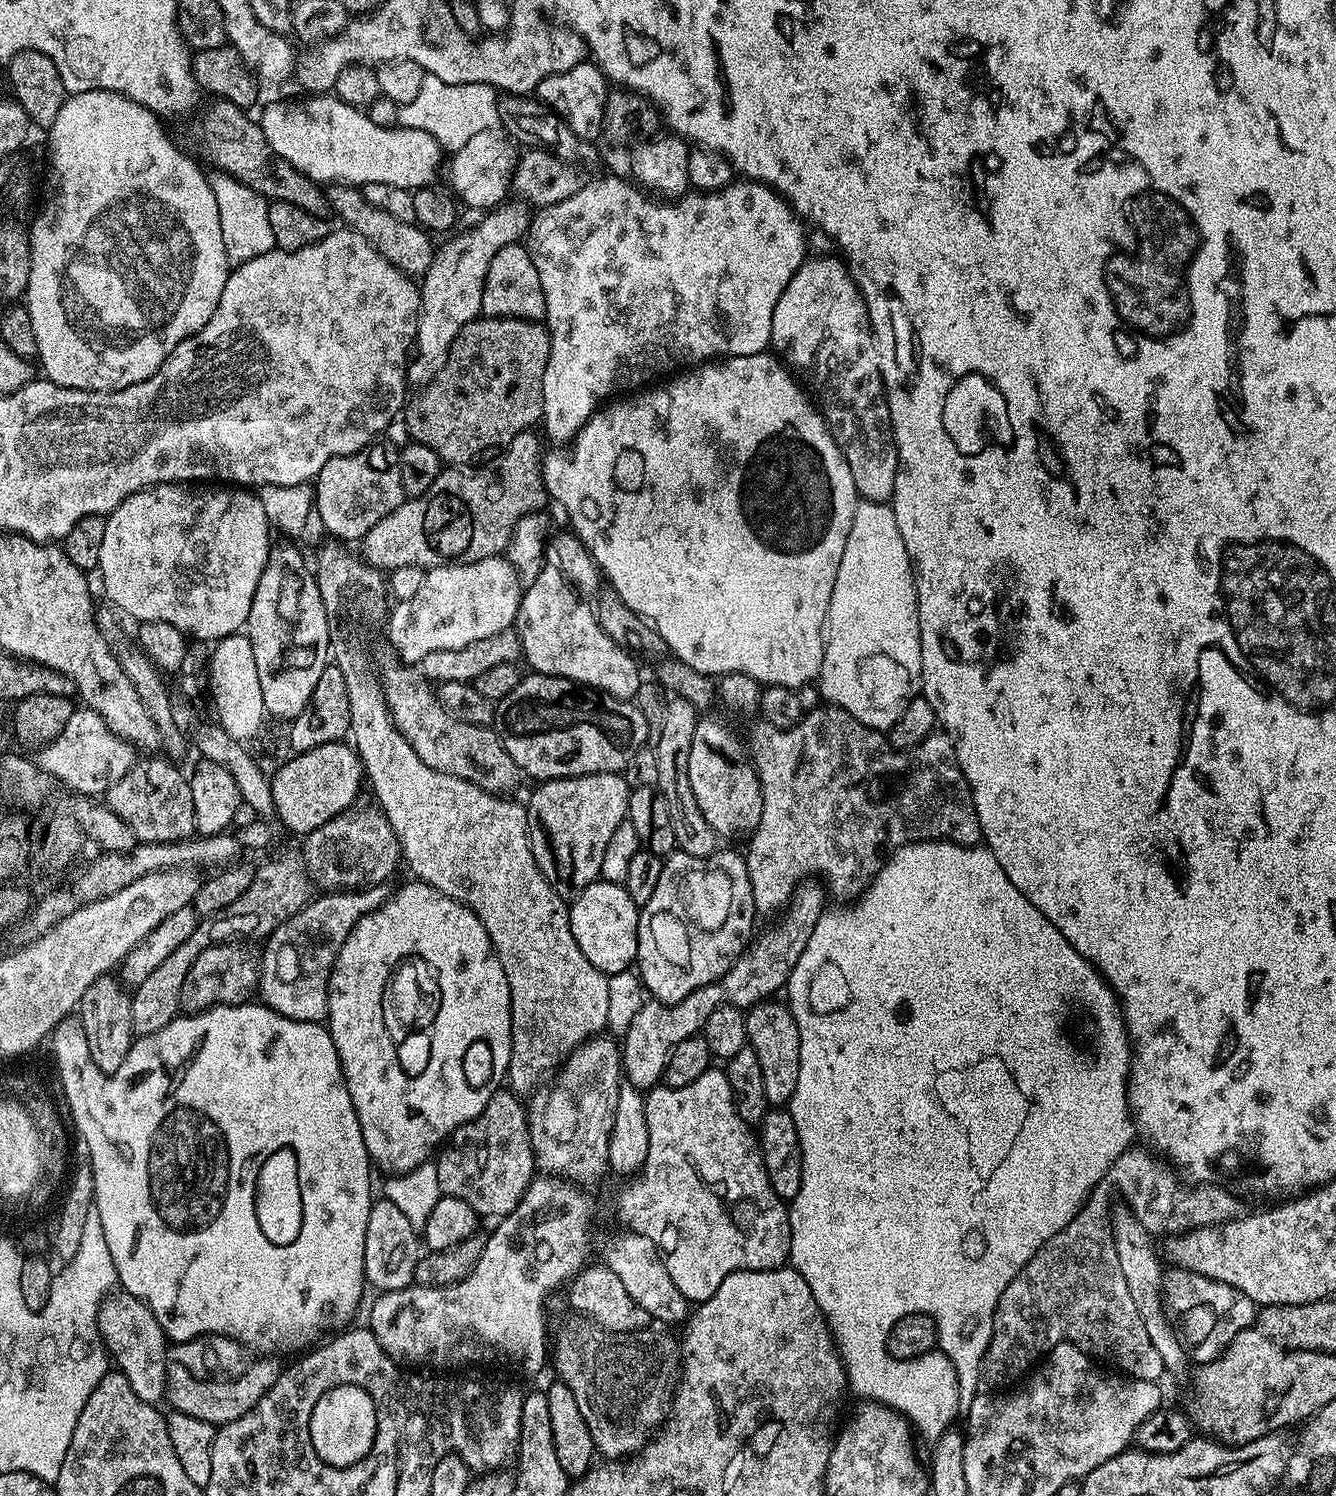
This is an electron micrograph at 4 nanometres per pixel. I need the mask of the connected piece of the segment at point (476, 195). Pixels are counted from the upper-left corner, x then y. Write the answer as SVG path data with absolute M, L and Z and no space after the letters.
M496 130L474 134L474 138L470 138L470 142L466 142L466 146L455 149L451 153L452 161L449 164L447 161L446 164L446 176L448 172L449 184L447 187L454 193L455 199L461 205L469 204L472 208L484 208L480 210L491 210L505 203L507 196L504 195L509 195L512 185L512 171L516 168L518 159L518 152L515 150L517 151Z

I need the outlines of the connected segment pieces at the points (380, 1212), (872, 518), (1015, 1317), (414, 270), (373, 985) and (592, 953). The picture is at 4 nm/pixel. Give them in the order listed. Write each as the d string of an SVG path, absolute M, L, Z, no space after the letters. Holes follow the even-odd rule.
M380 1198L373 1203L370 1210L370 1222L366 1222L366 1254L364 1255L364 1279L369 1285L376 1287L377 1293L397 1292L409 1287L416 1279L416 1267L422 1255L422 1240L418 1230L410 1226L410 1218L402 1215L402 1210L394 1206L387 1198Z
M860 500L854 510L854 522L850 526L850 538L846 538L846 550L842 550L842 562L838 562L838 578L834 578L834 594L830 594L828 607L828 623L824 634L824 653L818 677L821 697L836 708L844 708L858 722L877 730L887 730L898 722L902 710L910 703L913 696L921 695L920 679L922 678L922 646L918 630L918 602L916 601L916 577L912 574L912 563L906 554L906 542L902 542L902 534L898 534L898 522L894 518L891 503L870 502Z
M1144 1146L1129 1148L1112 1163L1106 1183L1097 1184L1087 1202L1080 1207L1080 1213L1062 1231L1054 1234L1054 1238L1050 1238L1050 1242L1046 1242L1042 1250L1026 1262L1014 1282L1002 1290L994 1314L990 1346L984 1355L982 1376L985 1381L1004 1384L1015 1376L1023 1377L1037 1361L1047 1357L1051 1348L1062 1342L1078 1346L1097 1361L1131 1379L1161 1379L1164 1364L1154 1343L1150 1342L1140 1314L1104 1312L1104 1308L1100 1308L1100 1288L1104 1288L1104 1280L1116 1284L1116 1288L1126 1282L1112 1233L1106 1230L1106 1213L1110 1208L1106 1185L1117 1188L1124 1195L1123 1203L1140 1218L1140 1225L1156 1238L1207 1224L1222 1224L1241 1215L1234 1193L1215 1188L1217 1185L1212 1182L1199 1186L1183 1184L1179 1175L1181 1173L1167 1160Z
M329 184L326 188L326 204L329 209L336 211L339 223L351 232L362 234L386 262L390 262L398 270L416 278L428 271L434 257L433 237L425 232L419 224L400 220L394 214L366 202L363 191L350 184Z
M412 878L409 881L409 884L402 885L397 892L395 889L381 908L366 913L354 926L354 930L350 930L346 942L342 942L342 950L334 962L328 983L326 1027L332 1033L332 1041L338 1050L344 1081L358 1114L368 1158L377 1169L385 1168L385 1173L388 1174L409 1172L420 1164L429 1163L434 1150L439 1149L454 1130L478 1118L486 1102L490 1102L494 1091L493 1085L484 1084L488 1082L480 1082L475 1088L468 1081L470 1076L467 1071L427 1072L425 1068L421 1068L415 1074L368 1072L368 1068L388 1068L388 1060L392 1060L392 1044L388 1044L388 1036L384 1036L384 1024L380 1024L380 984L384 984L384 972L388 972L388 964L392 964L392 960L396 960L400 952L424 952L424 956L428 956L428 960L436 964L436 972L440 972L440 984L444 984L444 1008L440 1008L440 1020L436 1020L436 1048L432 1048L430 1057L430 1060L436 1060L436 1068L452 1068L452 1056L464 1056L456 1052L452 1044L448 1044L448 1040L460 1040L460 1032L456 1032L452 1024L456 1024L456 1020L460 1020L464 1012L468 1012L468 1040L476 1040L476 1036L488 1036L488 1040L492 1040L486 1047L486 1052L490 1057L491 1071L497 1072L500 1078L508 1075L512 1053L510 986L506 982L506 970L502 970L502 962L492 950L486 926L482 926L474 910L470 910L465 904L434 890L421 880ZM348 1060L364 1060L364 1072L352 1072L352 1064L348 1064Z
M603 878L595 880L571 901L568 917L574 942L578 942L578 947L582 954L586 954L590 966L609 978L615 978L619 972L626 971L628 964L630 968L638 950L640 908L630 898L623 884L611 884Z

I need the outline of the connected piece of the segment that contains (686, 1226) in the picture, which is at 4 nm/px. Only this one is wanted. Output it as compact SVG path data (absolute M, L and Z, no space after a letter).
M709 1067L690 1086L678 1086L669 1088L657 1086L644 1097L644 1109L646 1110L646 1126L650 1130L650 1150L646 1154L644 1167L640 1169L638 1178L631 1181L632 1184L620 1196L620 1216L624 1219L625 1229L642 1234L656 1243L664 1265L668 1268L670 1278L674 1278L674 1286L682 1290L683 1296L690 1302L708 1300L722 1286L722 1282L733 1272L765 1272L771 1268L783 1268L790 1260L790 1222L788 1221L789 1205L774 1194L774 1186L770 1186L770 1178L766 1174L764 1159L760 1153L760 1141L757 1133L738 1114L734 1106L734 1098L730 1090L727 1071Z

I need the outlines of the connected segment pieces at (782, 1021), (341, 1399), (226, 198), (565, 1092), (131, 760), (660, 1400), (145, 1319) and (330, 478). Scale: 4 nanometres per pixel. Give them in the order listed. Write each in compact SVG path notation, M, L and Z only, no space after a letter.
M769 998L753 1004L747 1009L744 1021L748 1031L748 1044L758 1054L758 1066L762 1066L762 1083L766 1085L769 1105L784 1106L792 1099L794 1086L798 1086L798 1062L800 1061L800 1039L798 1026L792 1017L792 1009L787 1003L775 1004Z
M338 1386L318 1398L314 1414L310 1414L310 1442L322 1462L335 1468L359 1465L359 1460L369 1459L375 1437L376 1407L366 1390L358 1386Z
M219 170L208 176L208 184L214 190L214 202L218 202L218 222L222 222L222 246L226 246L229 265L245 264L250 262L250 258L258 258L276 248L274 230L270 230L269 201L250 186Z
M593 1038L578 1045L551 1077L552 1085L533 1091L532 1101L526 1104L528 1133L537 1169L580 1186L609 1171L610 1130L614 1126L614 1110L622 1083L621 1045L600 1039L604 1038Z
M83 706L77 707L70 714L70 722L66 722L62 734L58 734L58 738L43 745L39 752L40 769L47 776L52 777L53 781L60 783L61 780L66 787L73 788L76 794L84 798L103 797L108 788L114 786L114 782L118 782L118 778L122 778L122 774L126 774L132 769L133 764L137 763L138 760L138 752L133 745L129 744L127 740L123 740L122 737L114 735L97 712Z
M591 1322L580 1323L584 1324L568 1324L557 1336L555 1333L554 1347L550 1352L551 1363L556 1363L559 1383L570 1386L570 1394L574 1394L574 1402L582 1418L586 1418L597 1453L612 1462L631 1458L649 1443L650 1437L669 1415L670 1401L682 1372L681 1341L653 1330L608 1332Z
M120 1290L109 1295L100 1305L98 1328L109 1357L130 1382L130 1386L134 1386L134 1394L138 1394L142 1402L159 1405L165 1399L168 1390L166 1358L170 1341L164 1335L162 1326L158 1326L158 1318L154 1318L151 1310L137 1296Z
M373 442L354 454L330 458L314 481L314 512L328 536L340 542L363 541L364 535L386 514L390 514L406 497L400 473L397 445Z

